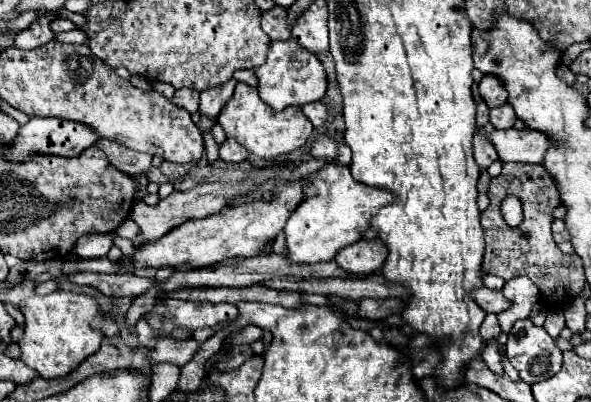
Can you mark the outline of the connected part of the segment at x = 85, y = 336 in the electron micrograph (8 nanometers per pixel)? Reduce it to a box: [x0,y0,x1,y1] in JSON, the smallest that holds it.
[17,291,103,379]

